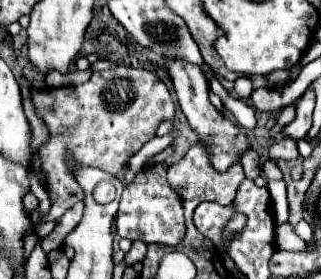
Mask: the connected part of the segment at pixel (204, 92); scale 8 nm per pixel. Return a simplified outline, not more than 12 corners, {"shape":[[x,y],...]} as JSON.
{"shape":[[170,62],[178,104],[206,148],[226,172],[248,136],[208,100],[208,80],[186,62]]}

